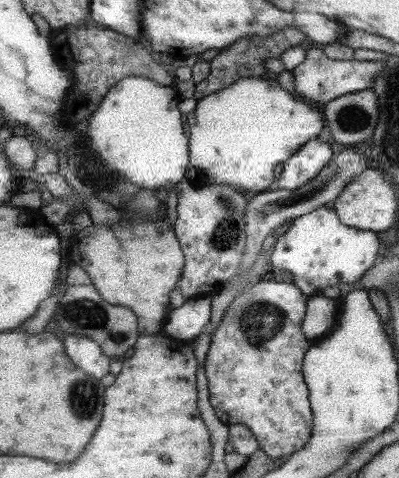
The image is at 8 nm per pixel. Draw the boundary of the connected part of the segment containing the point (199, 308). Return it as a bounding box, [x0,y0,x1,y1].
[164,295,212,340]

